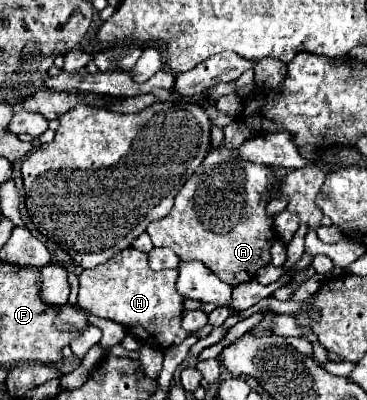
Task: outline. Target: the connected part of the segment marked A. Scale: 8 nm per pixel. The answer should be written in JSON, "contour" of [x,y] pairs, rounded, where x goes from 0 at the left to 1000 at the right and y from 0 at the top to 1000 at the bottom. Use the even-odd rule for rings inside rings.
{"contour":[[[599,358],[589,373],[567,383],[556,408],[529,428],[529,438],[507,453],[507,463],[485,478],[480,508],[469,528],[414,553],[398,573],[409,583],[420,618],[458,618],[490,638],[496,653],[550,653],[572,678],[594,688],[599,703],[627,718],[649,718],[698,693],[698,678],[736,658],[736,618],[747,613],[747,543],[730,538],[725,513],[752,483],[752,438],[736,418],[681,408],[649,388],[643,373],[621,373]]]}

